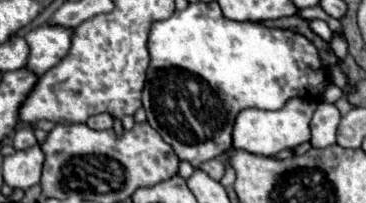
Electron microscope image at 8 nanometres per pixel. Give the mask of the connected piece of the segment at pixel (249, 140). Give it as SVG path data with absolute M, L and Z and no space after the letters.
M293 98L285 108L267 112L257 108L247 108L237 116L237 124L233 130L233 148L245 150L257 156L273 156L281 150L295 150L297 146L311 140L311 118L317 110L317 102L309 98Z

